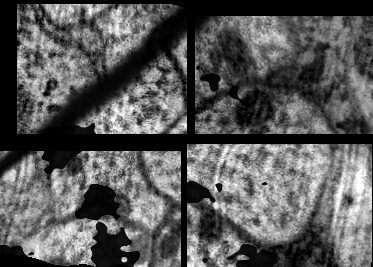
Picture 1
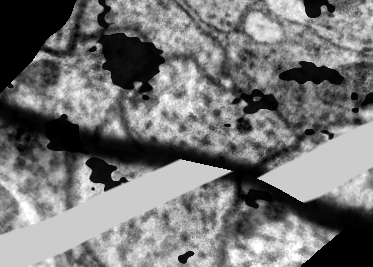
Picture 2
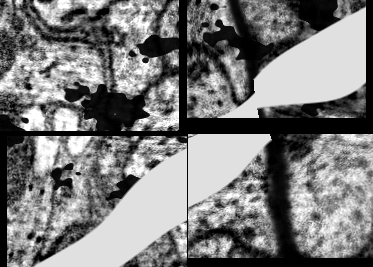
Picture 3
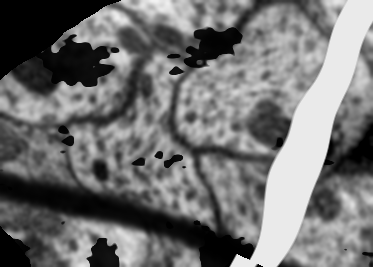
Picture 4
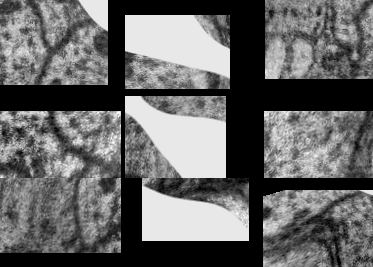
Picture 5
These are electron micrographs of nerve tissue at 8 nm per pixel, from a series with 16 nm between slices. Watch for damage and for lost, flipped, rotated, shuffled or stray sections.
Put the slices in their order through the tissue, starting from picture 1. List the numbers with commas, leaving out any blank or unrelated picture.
1, 4, 5, 2, 3

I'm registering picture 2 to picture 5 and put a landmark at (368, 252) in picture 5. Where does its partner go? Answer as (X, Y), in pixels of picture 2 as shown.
(163, 34)

